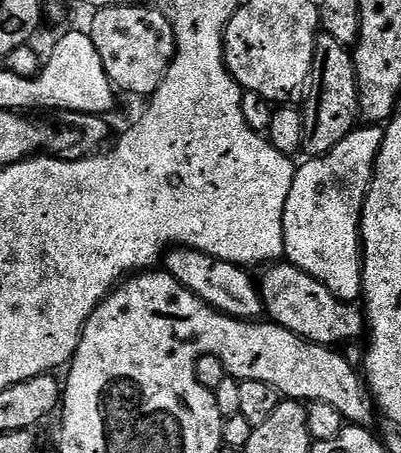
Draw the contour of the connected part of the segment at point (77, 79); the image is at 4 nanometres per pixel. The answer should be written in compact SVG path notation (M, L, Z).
M81 29L58 35L58 43L52 50L52 57L41 64L37 75L26 83L26 113L58 111L105 116L114 107L116 88L104 73L104 61L96 53L89 34Z

